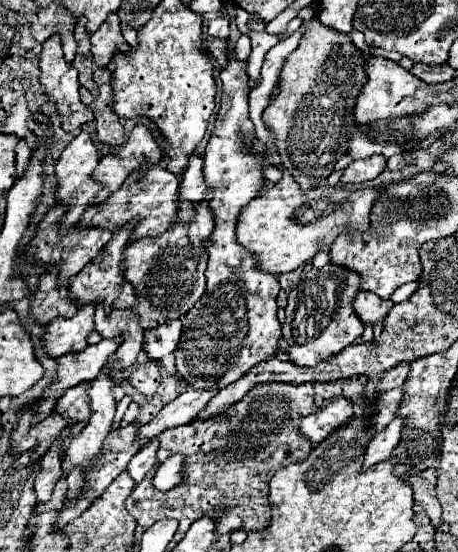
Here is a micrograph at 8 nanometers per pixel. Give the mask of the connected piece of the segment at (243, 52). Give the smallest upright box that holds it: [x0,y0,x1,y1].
[234,34,251,60]

